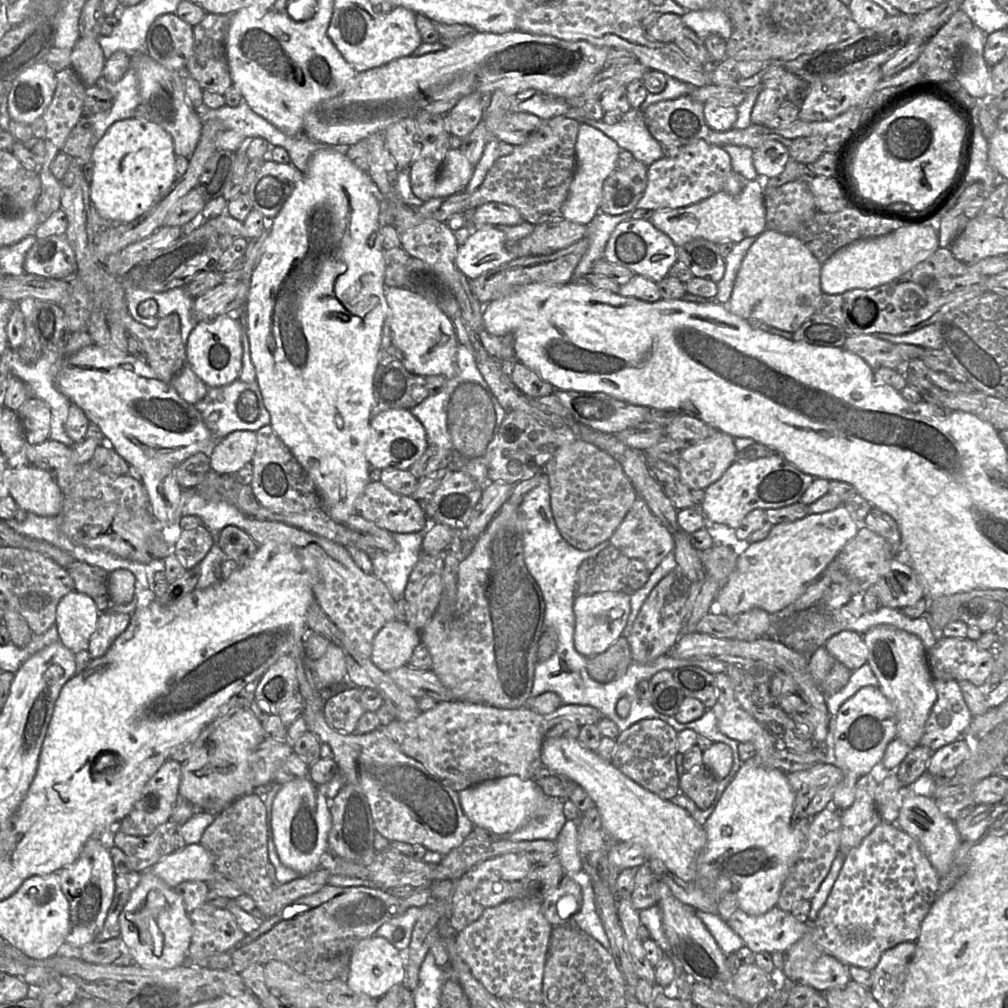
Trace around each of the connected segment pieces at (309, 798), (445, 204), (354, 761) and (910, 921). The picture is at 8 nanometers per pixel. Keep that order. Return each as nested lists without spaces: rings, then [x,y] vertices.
[[[309,777],[282,784],[272,803],[271,823],[275,848],[284,866],[301,876],[320,867],[320,858],[328,849],[328,833],[332,826],[330,802],[321,786]]]
[[[564,116],[553,117],[544,120],[544,123],[529,135],[526,142],[515,146],[512,153],[499,157],[488,171],[481,186],[472,193],[465,190],[443,198],[432,198],[414,212],[420,218],[434,219],[446,223],[448,216],[453,213],[464,213],[468,209],[474,209],[489,202],[499,202],[513,206],[527,221],[533,225],[562,219],[562,207],[567,199],[569,188],[576,170],[576,140],[580,123]]]
[[[307,710],[302,714],[307,726],[320,743],[329,744],[333,752],[338,772],[344,778],[345,784],[358,784],[369,803],[375,831],[390,842],[402,841],[423,845],[427,850],[435,851],[443,856],[459,846],[473,830],[473,823],[462,810],[459,795],[446,785],[438,776],[428,771],[420,762],[404,754],[400,748],[379,728],[363,733],[338,733],[327,724],[322,710]]]
[[[883,821],[878,824],[858,846],[851,849],[846,855],[843,866],[835,883],[833,884],[825,904],[820,909],[816,919],[811,922],[811,931],[814,944],[822,954],[833,956],[846,966],[857,966],[863,969],[873,970],[877,966],[882,954],[885,951],[894,946],[909,945],[909,943],[912,942],[922,919],[932,907],[934,897],[939,893],[940,877],[926,855],[920,849],[917,842],[902,829],[900,829],[896,824],[890,824]]]

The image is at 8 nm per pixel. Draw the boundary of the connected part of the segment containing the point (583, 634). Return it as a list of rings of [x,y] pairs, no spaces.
[[[607,591],[591,595],[576,595],[573,611],[575,614],[574,646],[586,658],[607,650],[623,636],[630,614],[630,594],[625,591]]]

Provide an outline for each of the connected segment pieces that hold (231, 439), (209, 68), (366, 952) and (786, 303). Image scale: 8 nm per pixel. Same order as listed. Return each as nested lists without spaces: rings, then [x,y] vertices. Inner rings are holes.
[[[239,430],[223,438],[210,455],[211,468],[219,474],[235,474],[251,462],[257,445],[256,432]]]
[[[206,14],[201,22],[193,27],[194,49],[186,67],[186,73],[195,79],[202,90],[223,95],[232,85],[226,56],[226,38],[230,15]]]
[[[373,935],[358,942],[350,954],[347,984],[356,993],[374,999],[384,996],[405,977],[405,956],[386,938]]]
[[[767,229],[758,237],[746,253],[737,272],[729,301],[724,304],[730,312],[745,319],[756,319],[765,324],[794,333],[807,318],[818,311],[821,289],[821,264],[808,247],[798,238]]]

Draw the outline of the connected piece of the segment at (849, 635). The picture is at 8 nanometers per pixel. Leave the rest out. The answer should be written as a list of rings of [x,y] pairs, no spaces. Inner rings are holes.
[[[843,630],[825,643],[826,650],[849,670],[855,671],[867,662],[867,647],[861,634]]]

